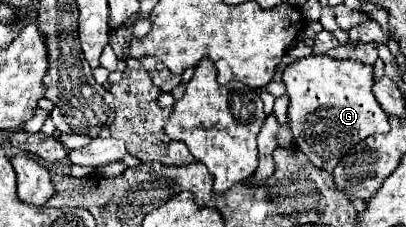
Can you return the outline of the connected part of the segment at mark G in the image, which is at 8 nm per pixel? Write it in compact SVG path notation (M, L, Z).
M328 55L296 59L282 73L290 97L288 121L296 147L312 161L314 167L334 171L342 159L342 149L354 147L374 133L388 133L390 123L384 109L372 95L372 67L360 61L340 61Z

